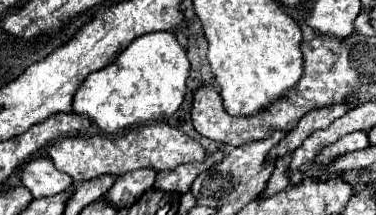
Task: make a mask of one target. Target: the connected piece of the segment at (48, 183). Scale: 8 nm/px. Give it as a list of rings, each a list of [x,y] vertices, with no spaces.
[[[32,159],[22,167],[22,183],[38,197],[50,197],[66,189],[74,189],[70,175],[58,171],[50,159]]]

